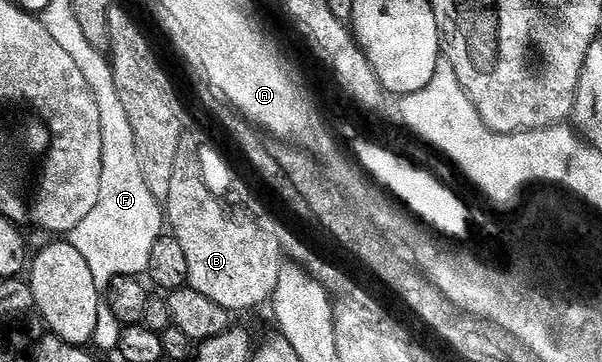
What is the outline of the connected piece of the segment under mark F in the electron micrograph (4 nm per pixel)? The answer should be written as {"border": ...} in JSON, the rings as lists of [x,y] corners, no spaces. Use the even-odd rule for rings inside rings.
{"border":[[[122,116],[106,118],[106,128],[100,126],[100,194],[88,218],[84,218],[84,222],[80,222],[80,226],[76,226],[68,236],[70,244],[88,262],[88,269],[98,286],[110,285],[117,276],[138,278],[149,273],[152,246],[156,246],[156,242],[164,235],[164,208],[152,190],[148,190],[144,174],[140,174],[132,122]]]}

